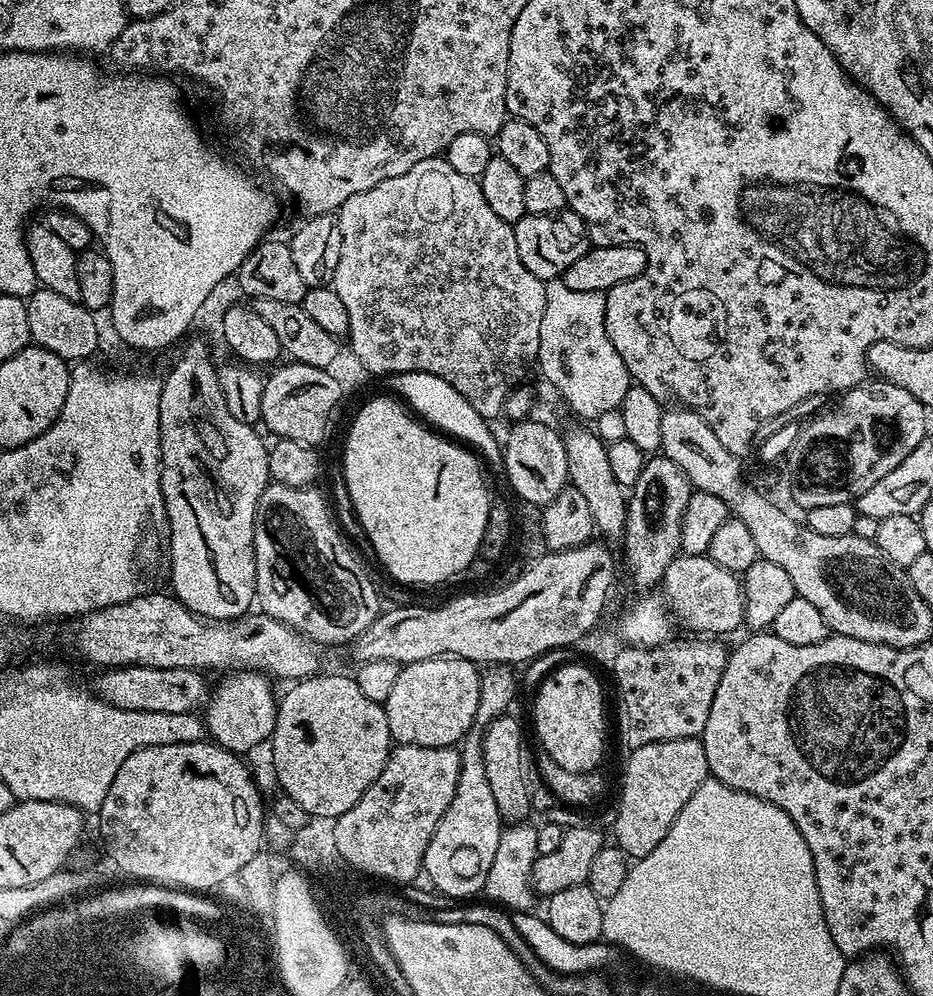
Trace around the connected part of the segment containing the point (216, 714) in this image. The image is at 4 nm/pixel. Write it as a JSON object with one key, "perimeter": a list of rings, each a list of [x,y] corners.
{"perimeter":[[[236,670],[225,675],[220,685],[213,687],[203,709],[202,719],[207,735],[227,752],[245,754],[271,737],[276,725],[277,693],[272,693],[273,681],[262,672]]]}

